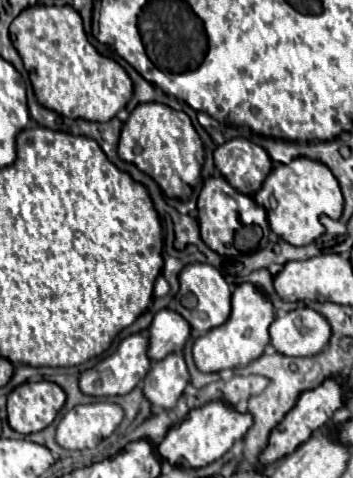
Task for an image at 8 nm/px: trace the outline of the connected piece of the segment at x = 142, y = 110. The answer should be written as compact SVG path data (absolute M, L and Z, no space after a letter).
M147 102L139 104L131 112L121 130L119 158L149 174L169 198L187 200L195 188L201 186L201 166L204 162L201 138L197 136L191 118L185 112L177 112L165 104Z

